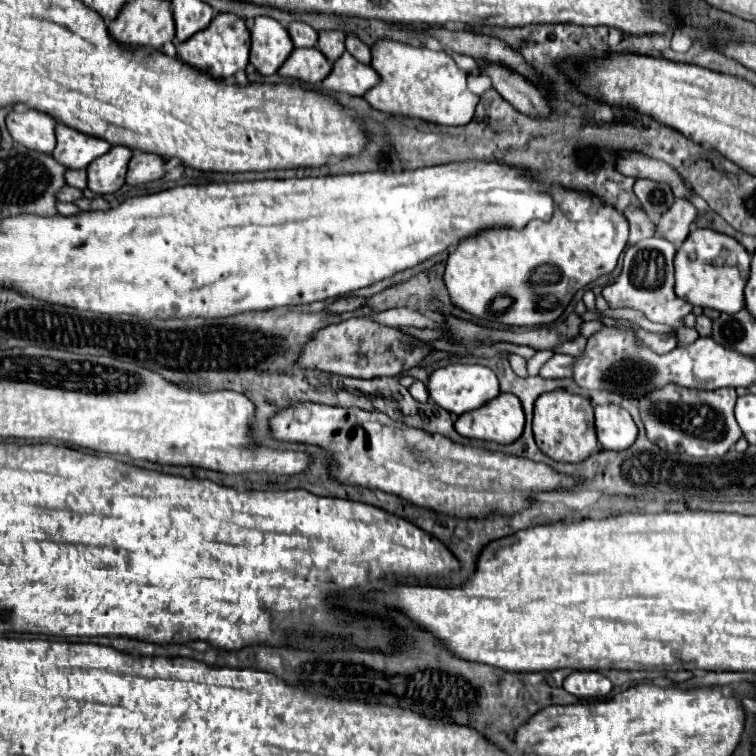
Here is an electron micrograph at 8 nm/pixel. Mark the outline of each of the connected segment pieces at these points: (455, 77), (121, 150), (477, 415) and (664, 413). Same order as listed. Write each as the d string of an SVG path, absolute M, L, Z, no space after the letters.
M380 40L380 44L372 44L370 50L370 66L380 76L380 84L376 84L364 94L370 106L384 112L414 116L444 126L462 126L472 120L478 96L468 90L466 72L456 66L450 54L442 50L436 52L426 46L400 44L394 40Z
M112 146L104 156L88 166L88 188L94 194L116 192L124 184L128 160L132 150L126 146Z
M500 394L484 408L466 412L456 418L456 432L466 438L512 444L524 428L522 404L512 394Z
M668 384L668 388L658 388L656 392L638 398L638 410L648 440L668 452L684 452L698 458L724 456L730 446L738 442L742 432L738 422L734 420L734 404L734 388L690 390L676 388L676 384Z

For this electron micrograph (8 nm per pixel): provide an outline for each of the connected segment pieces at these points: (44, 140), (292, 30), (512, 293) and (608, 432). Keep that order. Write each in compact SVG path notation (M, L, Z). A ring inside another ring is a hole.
M38 110L10 112L6 116L6 126L14 142L26 148L44 152L44 154L52 154L56 146L56 136L54 136L56 120L54 118Z
M290 22L288 24L288 34L290 34L294 46L298 46L298 48L300 46L304 46L304 48L316 46L316 42L318 42L318 32L304 22Z
M550 186L550 194L556 202L556 214L550 222L534 220L522 230L496 228L480 232L478 236L462 240L458 248L448 256L442 280L456 308L476 318L506 326L542 326L558 320L580 288L604 274L610 274L616 268L618 256L628 242L628 222L624 214L606 204L592 208L590 194L566 190L562 186ZM496 296L508 296L512 298L512 304L504 312L494 312L492 302Z
M602 404L596 412L596 434L604 450L626 450L634 444L638 428L632 416L618 404Z

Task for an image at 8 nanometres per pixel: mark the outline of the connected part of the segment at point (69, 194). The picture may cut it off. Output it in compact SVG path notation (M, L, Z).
M66 186L66 188L60 188L60 192L56 194L56 198L60 202L76 202L78 198L82 198L82 192L78 188L72 188L72 186Z

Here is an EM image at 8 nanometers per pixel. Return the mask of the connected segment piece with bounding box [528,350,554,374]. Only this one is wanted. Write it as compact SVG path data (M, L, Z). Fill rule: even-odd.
M550 350L536 352L536 356L528 360L528 372L530 372L530 374L538 374L540 368L542 368L542 366L552 358L552 356L554 356L554 352L550 352Z

